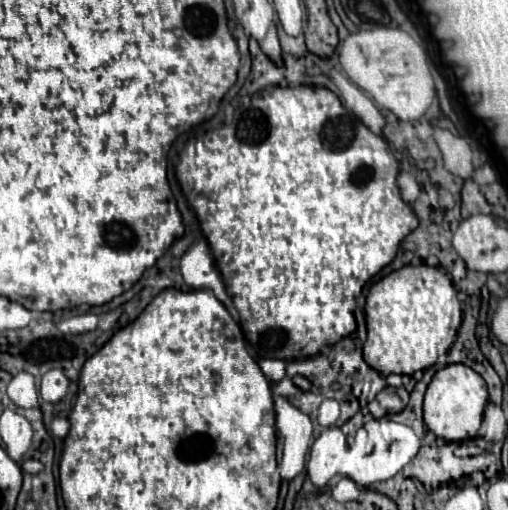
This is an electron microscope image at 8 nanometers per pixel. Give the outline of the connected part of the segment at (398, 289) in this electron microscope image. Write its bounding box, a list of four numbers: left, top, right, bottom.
[364,265,460,377]

